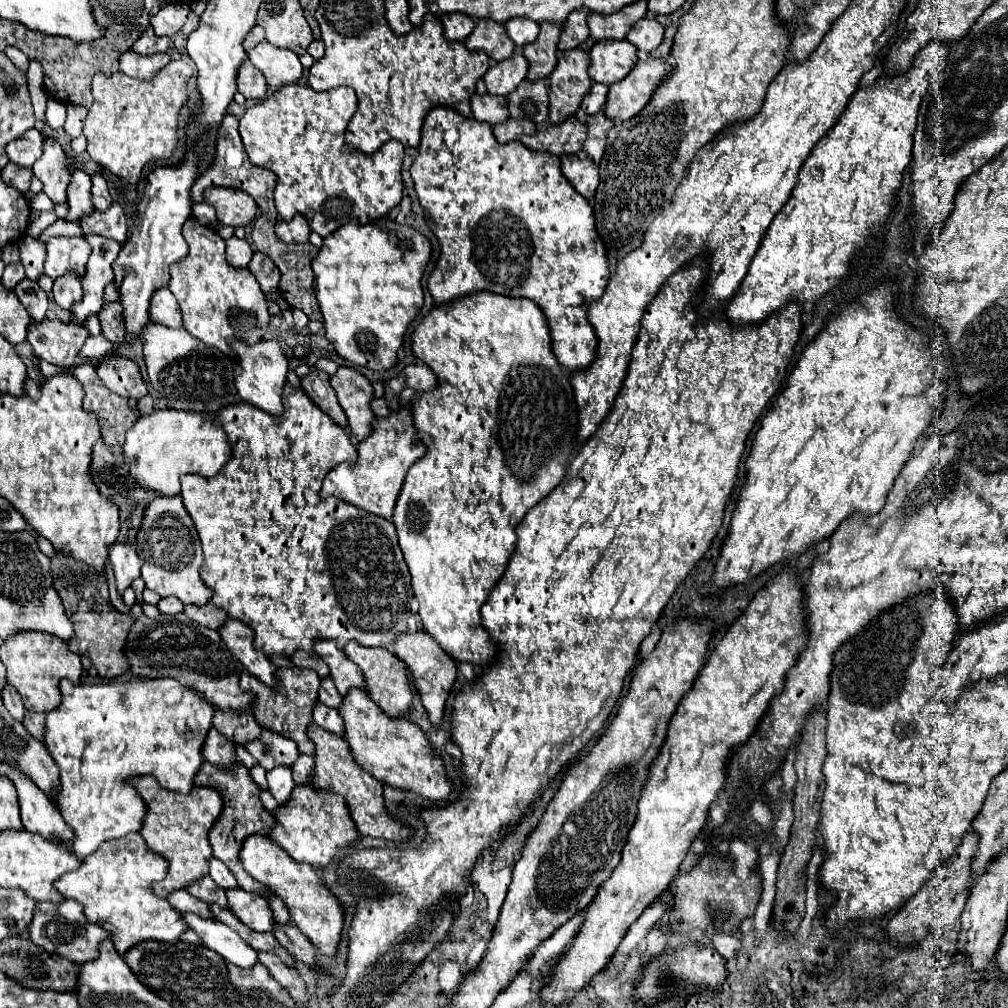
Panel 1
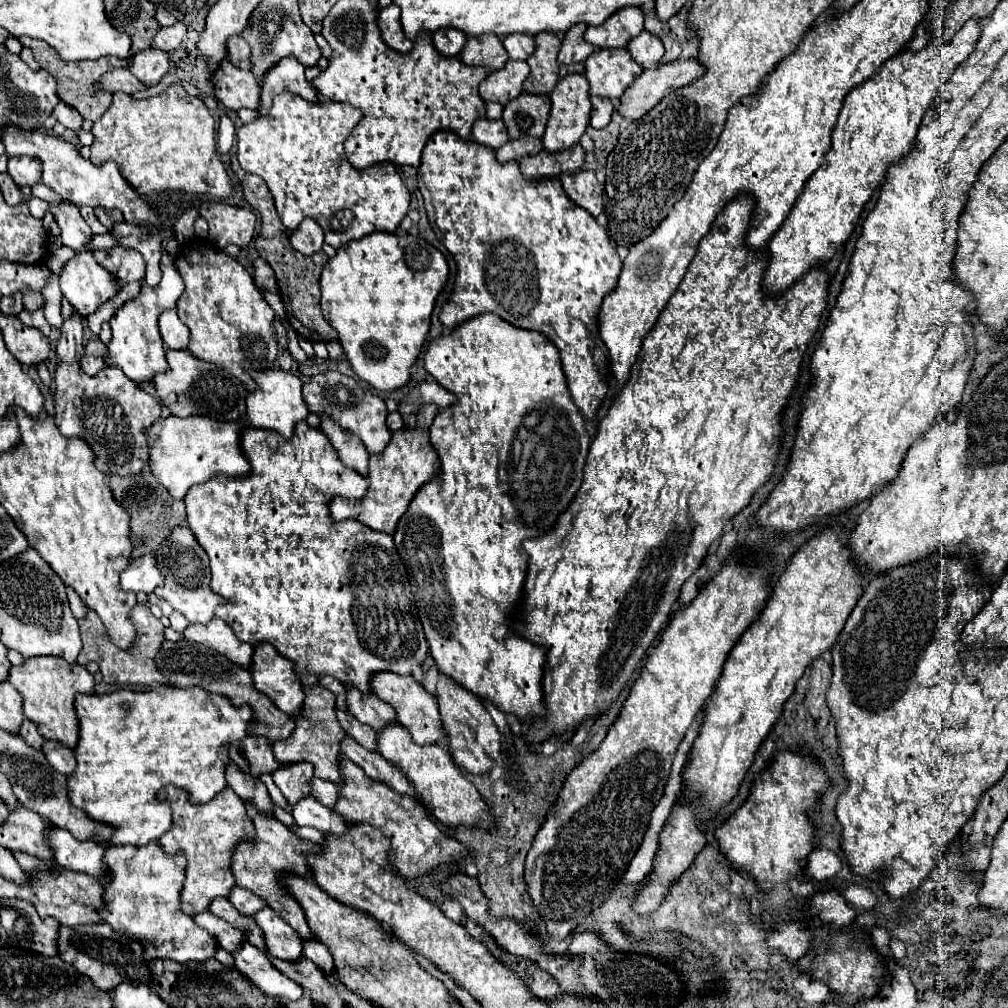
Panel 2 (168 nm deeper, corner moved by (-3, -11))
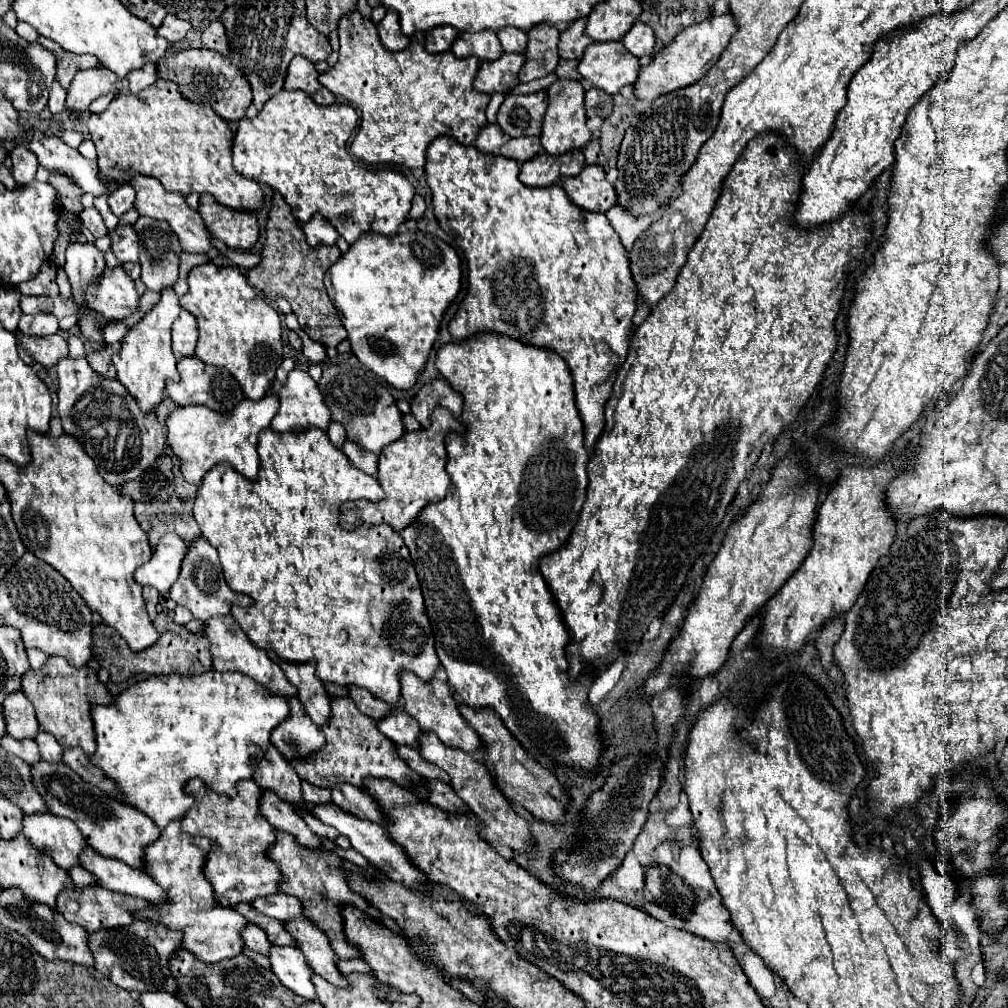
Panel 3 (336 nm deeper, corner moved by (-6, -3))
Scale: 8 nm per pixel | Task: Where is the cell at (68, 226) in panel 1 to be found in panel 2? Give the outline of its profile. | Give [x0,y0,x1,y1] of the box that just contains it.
[92,233,118,249]

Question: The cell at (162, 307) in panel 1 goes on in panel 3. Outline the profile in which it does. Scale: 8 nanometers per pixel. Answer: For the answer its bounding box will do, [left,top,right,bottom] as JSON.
[173,309,197,359]

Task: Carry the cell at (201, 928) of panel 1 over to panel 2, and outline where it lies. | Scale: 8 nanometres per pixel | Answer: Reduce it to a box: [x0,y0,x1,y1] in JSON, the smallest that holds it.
[234,943,304,1001]

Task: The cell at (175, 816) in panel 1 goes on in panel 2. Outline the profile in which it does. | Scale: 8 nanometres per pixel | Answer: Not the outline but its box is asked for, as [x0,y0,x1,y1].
[160,787,256,915]

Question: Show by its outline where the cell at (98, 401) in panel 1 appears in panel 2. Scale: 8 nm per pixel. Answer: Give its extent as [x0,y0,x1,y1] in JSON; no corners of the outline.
[54,313,160,477]

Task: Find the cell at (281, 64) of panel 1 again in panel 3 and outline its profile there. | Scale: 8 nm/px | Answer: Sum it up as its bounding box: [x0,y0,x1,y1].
[285,55,323,99]

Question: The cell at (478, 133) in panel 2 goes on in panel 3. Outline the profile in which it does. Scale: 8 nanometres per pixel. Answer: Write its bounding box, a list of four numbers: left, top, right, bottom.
[475,123,511,153]

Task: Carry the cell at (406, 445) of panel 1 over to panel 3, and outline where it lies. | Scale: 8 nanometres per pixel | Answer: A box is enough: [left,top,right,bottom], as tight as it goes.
[357,405,463,531]

